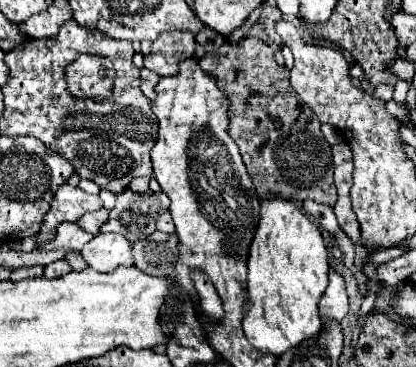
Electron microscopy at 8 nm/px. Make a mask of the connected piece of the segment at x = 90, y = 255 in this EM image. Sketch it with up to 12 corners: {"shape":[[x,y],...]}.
{"shape":[[99,233],[81,249],[89,267],[109,273],[133,265],[123,235]]}

